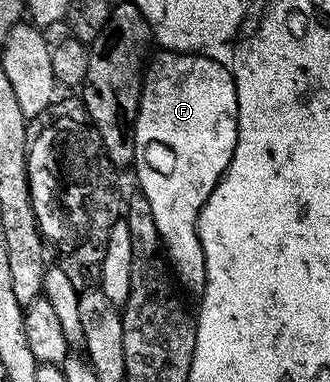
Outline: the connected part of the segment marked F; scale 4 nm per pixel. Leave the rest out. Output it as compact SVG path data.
M170 51L160 54L145 70L143 97L139 100L139 114L135 120L133 174L139 180L138 192L143 193L145 199L149 199L149 207L153 207L153 219L157 219L157 231L163 240L165 256L178 284L184 290L199 291L207 278L205 255L199 242L199 212L226 173L237 147L237 91L233 75L220 61L202 55Z

